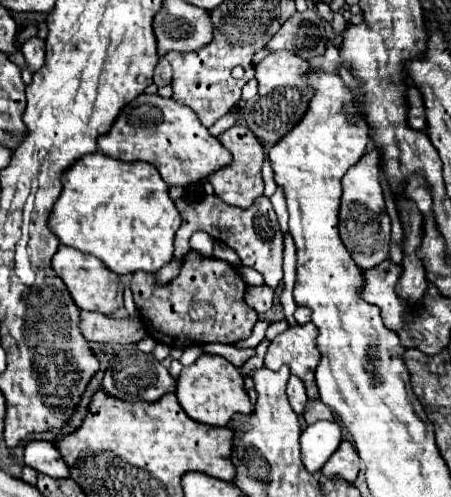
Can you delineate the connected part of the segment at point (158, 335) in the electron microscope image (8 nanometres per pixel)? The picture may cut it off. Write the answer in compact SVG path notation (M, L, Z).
M196 252L186 254L180 274L170 284L156 286L154 274L134 274L130 288L144 328L156 342L170 348L202 346L208 342L234 344L246 340L258 322L258 312L244 300L246 282L236 268Z

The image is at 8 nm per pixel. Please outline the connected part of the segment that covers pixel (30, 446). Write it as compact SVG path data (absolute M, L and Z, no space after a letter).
M28 442L24 448L24 462L50 478L70 478L70 466L64 462L62 454L52 442Z

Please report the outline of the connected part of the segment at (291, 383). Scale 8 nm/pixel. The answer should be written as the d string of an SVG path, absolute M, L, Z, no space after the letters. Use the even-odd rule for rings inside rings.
M290 376L286 390L288 390L288 402L290 402L292 410L294 410L296 414L302 414L302 412L304 412L304 406L306 406L306 388L304 388L304 384L300 382L300 378Z

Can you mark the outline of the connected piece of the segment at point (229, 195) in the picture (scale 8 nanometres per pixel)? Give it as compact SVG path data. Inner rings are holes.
M234 124L218 138L232 152L234 162L230 166L218 170L216 174L212 174L208 178L208 182L214 186L216 196L222 198L226 204L232 204L238 208L250 208L264 192L264 182L262 182L262 164L266 158L264 148L262 148L260 140L256 138L256 134L252 134L252 130L248 130L248 126L242 126L242 124Z

